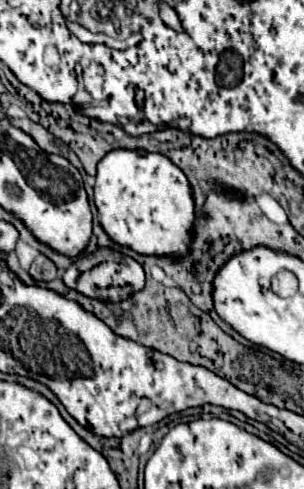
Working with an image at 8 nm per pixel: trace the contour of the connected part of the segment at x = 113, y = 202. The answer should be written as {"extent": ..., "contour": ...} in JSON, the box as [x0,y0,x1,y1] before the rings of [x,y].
{"extent":[95,150,193,256],"contour":[[[113,150],[97,165],[95,176],[95,206],[99,210],[99,222],[113,242],[129,246],[139,254],[159,256],[183,256],[191,248],[191,224],[193,224],[193,196],[185,174],[163,154],[142,150]]]}

